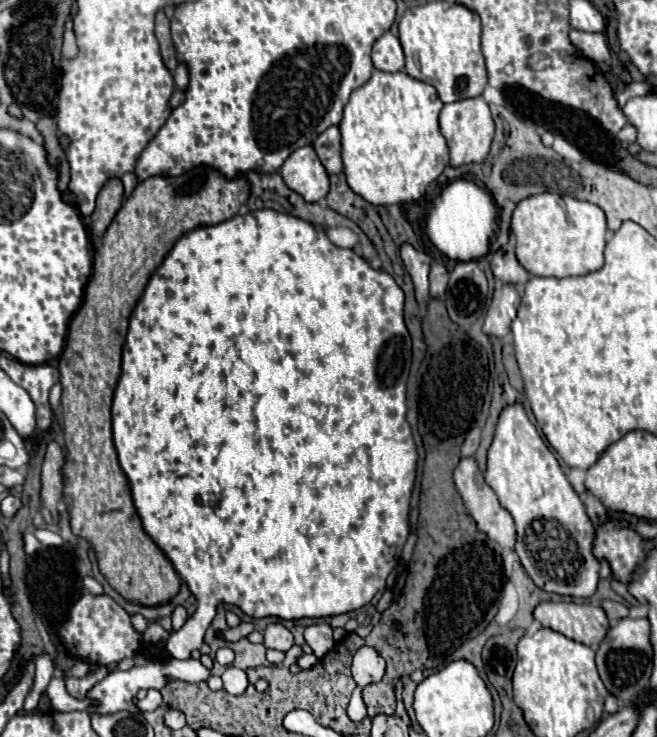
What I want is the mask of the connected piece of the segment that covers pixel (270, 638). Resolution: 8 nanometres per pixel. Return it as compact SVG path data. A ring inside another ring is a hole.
M268 624L264 630L264 646L266 648L274 648L274 650L290 650L294 644L292 632L288 628L284 628L282 624Z

